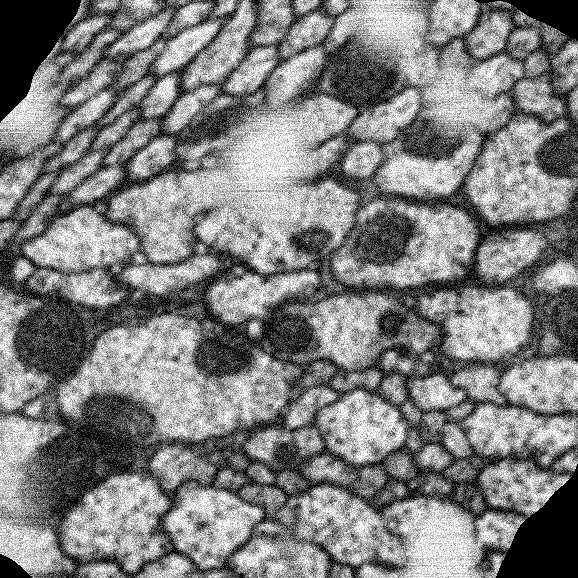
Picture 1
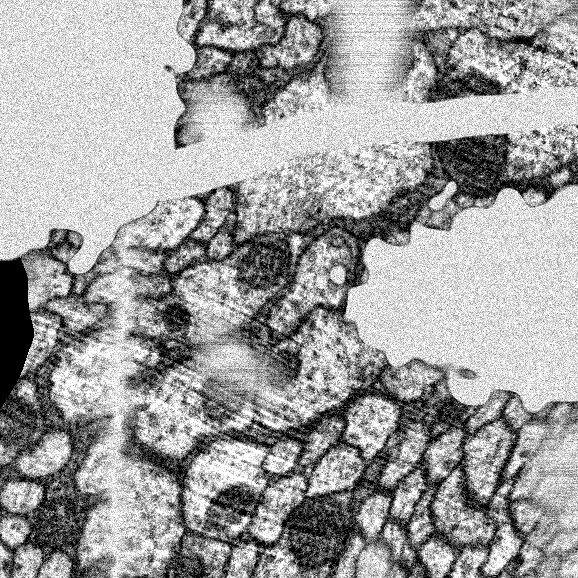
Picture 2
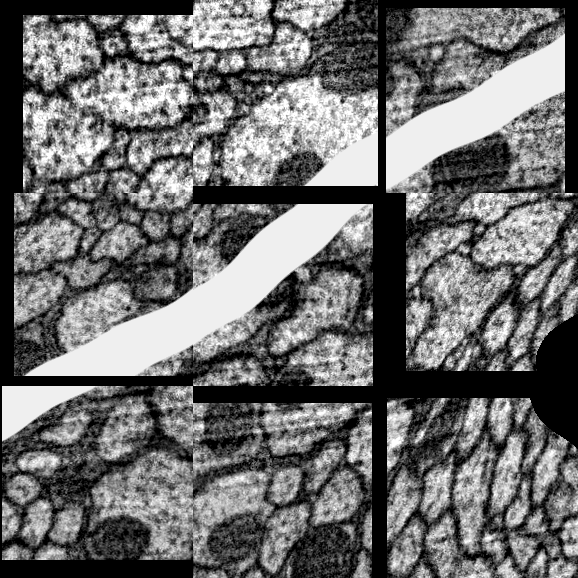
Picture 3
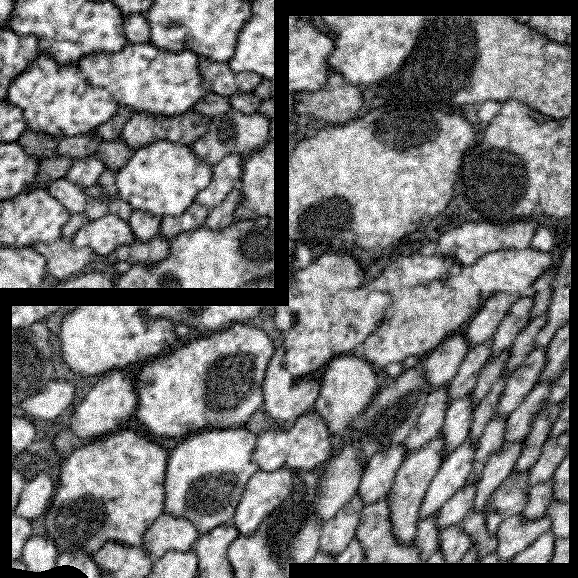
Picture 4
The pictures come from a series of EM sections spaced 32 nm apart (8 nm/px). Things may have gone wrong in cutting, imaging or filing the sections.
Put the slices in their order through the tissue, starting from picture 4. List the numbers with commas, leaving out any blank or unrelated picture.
4, 1, 3, 2

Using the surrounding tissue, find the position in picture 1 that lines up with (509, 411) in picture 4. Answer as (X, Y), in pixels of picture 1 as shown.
(114, 87)

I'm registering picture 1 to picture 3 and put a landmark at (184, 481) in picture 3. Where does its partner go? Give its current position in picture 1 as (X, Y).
(483, 184)

